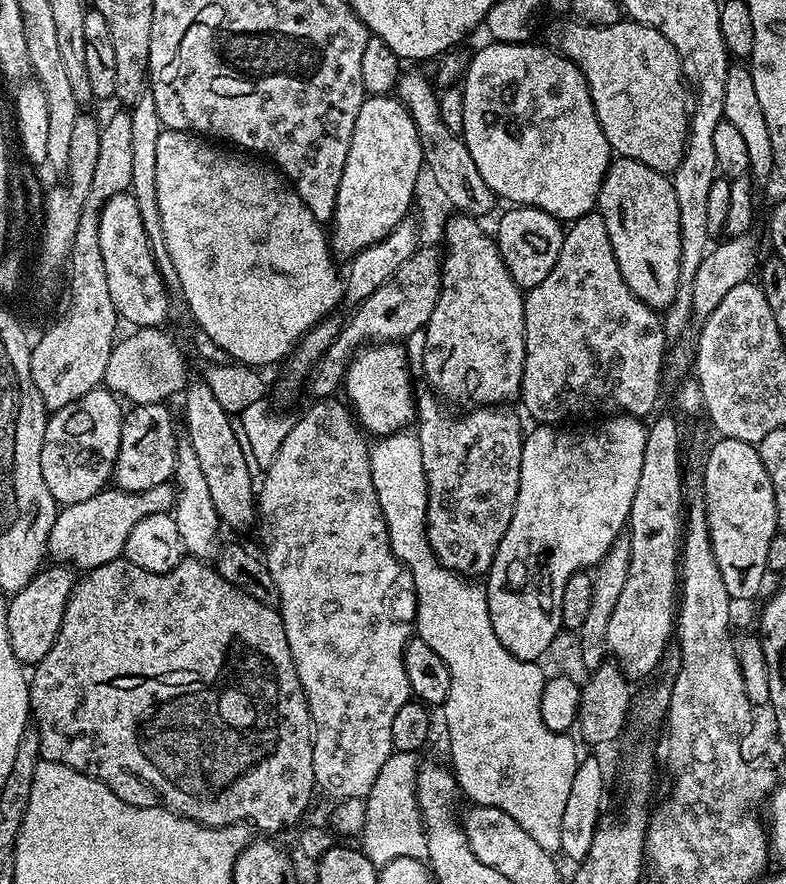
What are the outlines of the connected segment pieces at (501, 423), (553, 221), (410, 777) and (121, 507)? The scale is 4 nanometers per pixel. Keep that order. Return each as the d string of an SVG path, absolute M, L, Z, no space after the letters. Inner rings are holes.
M431 398L425 399L418 408L418 424L420 420L420 434L418 441L420 444L420 453L422 454L422 466L428 477L428 519L426 527L428 530L428 544L432 547L432 552L436 555L436 562L448 571L459 574L461 577L480 576L487 577L494 554L498 554L498 546L510 526L510 518L514 518L514 506L518 498L518 482L520 481L520 459L524 442L517 439L515 420L509 419L508 416L481 415L473 417L470 421L464 423L449 423L448 420L441 419L436 413L436 407Z
M512 206L500 220L500 233L494 236L500 257L508 268L512 281L521 290L538 286L550 270L554 270L554 262L558 262L560 247L564 241L561 221L537 208Z
M397 752L382 764L378 777L365 798L365 820L358 833L361 849L368 861L384 867L396 857L413 857L427 861L428 847L424 842L424 827L416 803L415 780L420 768L415 752Z
M163 484L145 492L99 492L94 494L94 498L86 498L86 502L69 504L57 511L46 545L47 555L53 556L57 565L79 570L97 568L111 560L121 559L126 538L137 522L155 512L168 512L169 508L170 492Z

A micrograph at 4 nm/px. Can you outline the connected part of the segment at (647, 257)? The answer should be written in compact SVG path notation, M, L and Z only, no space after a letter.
M613 159L600 187L599 212L604 219L602 227L608 231L608 247L614 250L626 286L647 308L671 308L680 289L682 258L678 194L674 194L671 179L637 160Z

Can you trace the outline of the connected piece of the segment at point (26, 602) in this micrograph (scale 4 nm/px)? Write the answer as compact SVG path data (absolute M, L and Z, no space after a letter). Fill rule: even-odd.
M60 566L51 567L37 572L21 592L15 593L7 601L10 650L22 666L35 666L42 658L46 658L62 626L66 602L72 593L73 573Z

